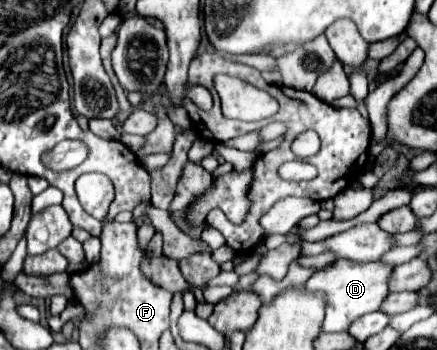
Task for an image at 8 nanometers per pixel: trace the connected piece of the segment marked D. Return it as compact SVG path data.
M336 260L334 264L326 266L314 273L308 280L308 290L322 290L326 292L326 318L322 324L324 332L346 332L348 326L368 314L380 310L380 304L390 294L390 278L392 278L394 264L386 262L352 262L352 260Z

